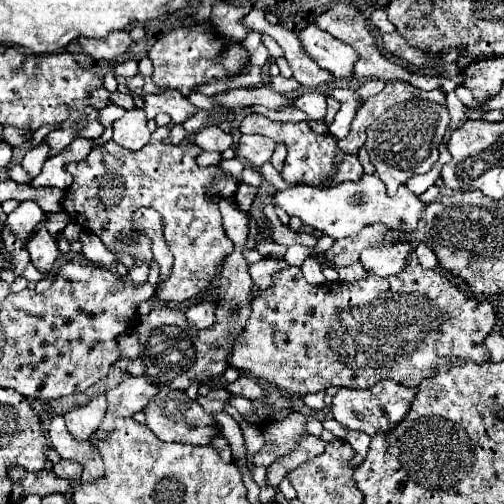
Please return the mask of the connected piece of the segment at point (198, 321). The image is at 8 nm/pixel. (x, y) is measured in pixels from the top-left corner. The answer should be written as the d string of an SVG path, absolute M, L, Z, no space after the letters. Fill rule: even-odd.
M202 301L186 309L186 319L188 325L194 329L206 329L216 323L216 303L212 301Z

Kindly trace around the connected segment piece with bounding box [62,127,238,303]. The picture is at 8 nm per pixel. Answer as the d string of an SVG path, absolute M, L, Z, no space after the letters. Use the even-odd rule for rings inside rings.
M160 127L152 133L150 143L138 151L108 141L94 147L86 159L66 165L74 175L74 183L66 189L62 203L64 211L74 223L98 235L110 251L126 251L136 261L150 261L150 245L144 245L144 241L148 241L146 235L134 231L130 225L132 213L136 207L144 205L162 215L164 241L174 255L172 273L162 287L156 289L156 297L166 303L182 303L204 291L218 265L232 251L232 241L222 227L218 201L210 201L210 195L218 193L220 197L232 197L238 183L226 179L220 167L200 167L196 163L200 153L202 149L190 141L172 145L168 127Z

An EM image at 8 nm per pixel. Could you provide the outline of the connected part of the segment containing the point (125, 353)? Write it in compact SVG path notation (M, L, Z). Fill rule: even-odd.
M136 333L120 335L118 347L120 347L120 357L136 359L136 357L138 357L138 335L136 335Z

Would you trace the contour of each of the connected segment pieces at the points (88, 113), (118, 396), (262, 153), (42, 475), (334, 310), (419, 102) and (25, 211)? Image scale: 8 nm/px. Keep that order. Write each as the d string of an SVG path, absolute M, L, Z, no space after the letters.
M84 107L84 109L72 111L70 119L66 119L60 125L60 129L54 129L52 133L46 135L46 143L50 143L50 149L52 149L50 155L58 155L74 139L100 137L104 133L104 125L98 121L98 113L100 109L96 107Z
M126 377L118 387L106 393L108 411L106 419L100 425L100 437L114 427L114 417L132 417L136 411L142 411L148 401L158 393L158 387L144 377Z
M242 135L240 141L234 145L236 157L248 161L254 167L260 167L268 161L268 153L272 153L272 139L260 135Z
M12 465L12 467L8 467L8 477L10 477L12 483L22 485L24 497L26 495L46 497L46 495L52 495L52 493L66 495L70 491L70 481L56 477L48 469L42 469L42 471L32 473L32 471L26 471L20 465Z
M412 249L408 267L394 277L368 275L356 283L310 285L298 267L288 267L272 275L272 285L252 299L252 313L232 349L228 365L250 371L254 377L296 395L318 393L328 387L368 388L380 379L392 379L406 387L418 387L422 379L434 375L440 357L462 357L476 363L488 361L484 339L496 325L496 311L490 301L468 297L454 283L454 275L436 269L422 269Z
M410 99L390 107L368 127L364 147L370 155L372 165L376 167L380 181L386 185L388 195L394 195L396 189L412 175L430 171L430 167L438 159L438 145L444 139L448 123L450 115L442 105L426 99Z
M24 201L20 203L6 219L6 223L10 225L12 233L22 239L22 241L28 241L30 235L34 233L34 229L38 227L38 223L44 219L44 211L32 203L32 201Z

